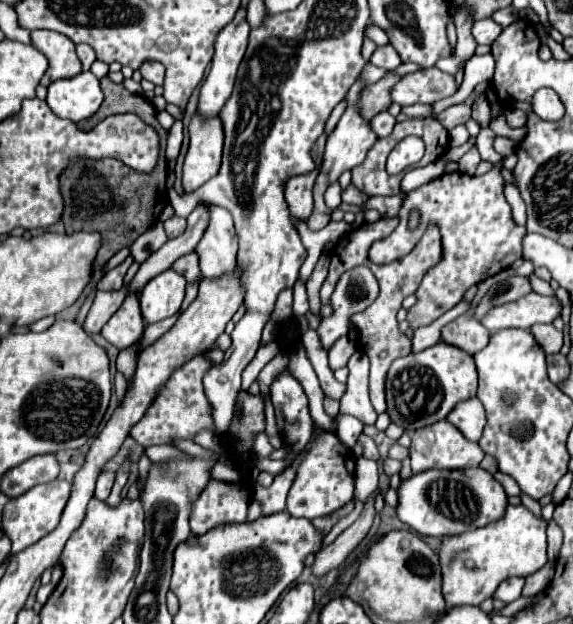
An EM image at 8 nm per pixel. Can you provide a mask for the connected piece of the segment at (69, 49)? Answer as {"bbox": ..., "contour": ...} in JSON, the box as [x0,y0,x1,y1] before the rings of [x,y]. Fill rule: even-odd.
{"bbox":[31,30,81,86],"contour":[[[33,30],[31,44],[39,48],[49,60],[49,68],[41,78],[43,86],[49,86],[53,80],[59,78],[73,78],[81,72],[81,62],[77,60],[75,54],[75,44],[69,38],[61,36],[59,32]]]}

